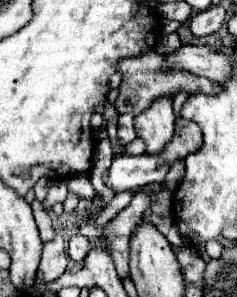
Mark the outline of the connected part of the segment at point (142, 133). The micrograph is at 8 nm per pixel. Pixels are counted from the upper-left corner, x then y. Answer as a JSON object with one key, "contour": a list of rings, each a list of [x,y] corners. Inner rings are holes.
{"contour":[[[160,96],[140,116],[134,116],[134,128],[138,138],[146,142],[148,154],[158,154],[174,134],[174,110],[172,98]]]}

